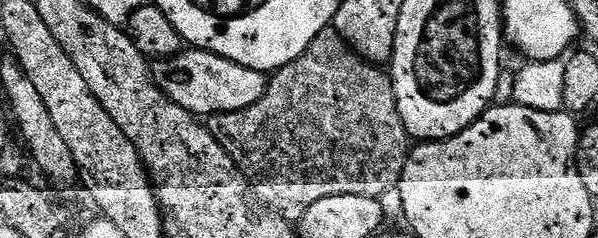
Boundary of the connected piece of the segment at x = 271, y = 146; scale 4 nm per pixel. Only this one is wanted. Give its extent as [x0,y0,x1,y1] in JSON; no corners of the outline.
[206,25,410,212]

